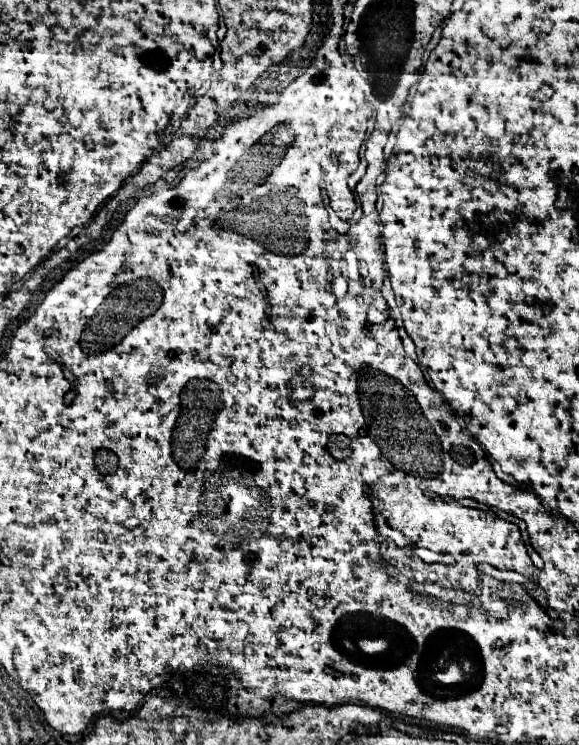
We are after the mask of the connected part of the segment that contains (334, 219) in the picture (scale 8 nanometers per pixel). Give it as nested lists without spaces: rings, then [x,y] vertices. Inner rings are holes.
[[[327,204],[327,211],[329,214],[329,222],[331,226],[339,233],[339,234],[346,234],[349,231],[350,223],[345,223],[342,221],[333,209]]]

